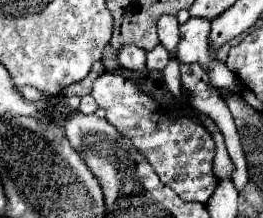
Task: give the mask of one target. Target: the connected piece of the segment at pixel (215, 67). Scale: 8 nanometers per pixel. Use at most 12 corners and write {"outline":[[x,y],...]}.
{"outline":[[210,19],[180,25],[180,63],[198,63],[212,85],[236,89],[236,77],[210,47]]}

